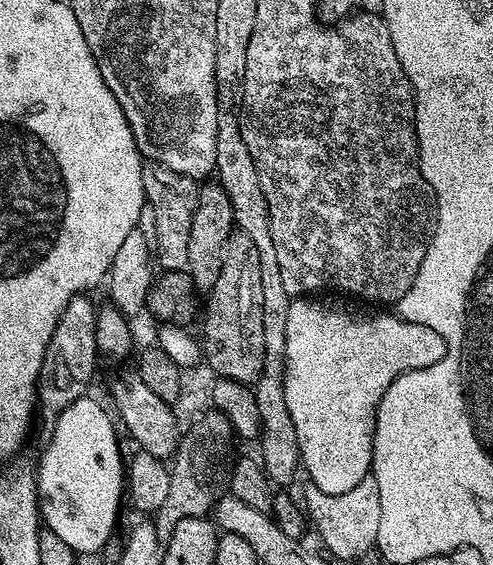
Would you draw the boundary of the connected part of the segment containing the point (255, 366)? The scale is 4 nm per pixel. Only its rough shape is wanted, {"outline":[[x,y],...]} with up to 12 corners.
{"outline":[[232,232],[206,297],[205,365],[250,386],[263,370],[261,259]]}

